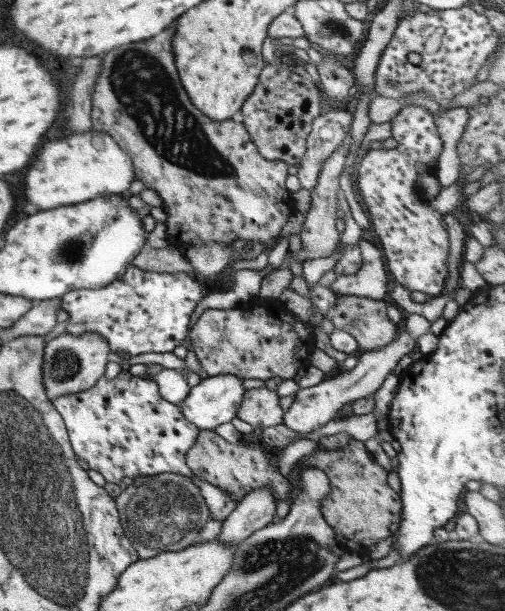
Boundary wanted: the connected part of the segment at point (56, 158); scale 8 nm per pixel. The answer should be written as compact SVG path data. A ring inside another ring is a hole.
M91 129L80 134L74 133L66 141L46 143L40 149L40 153L34 157L28 169L22 189L22 199L26 203L38 205L40 211L46 211L60 205L82 203L97 198L98 195L126 195L134 179L136 175L130 155L122 151L108 133Z

